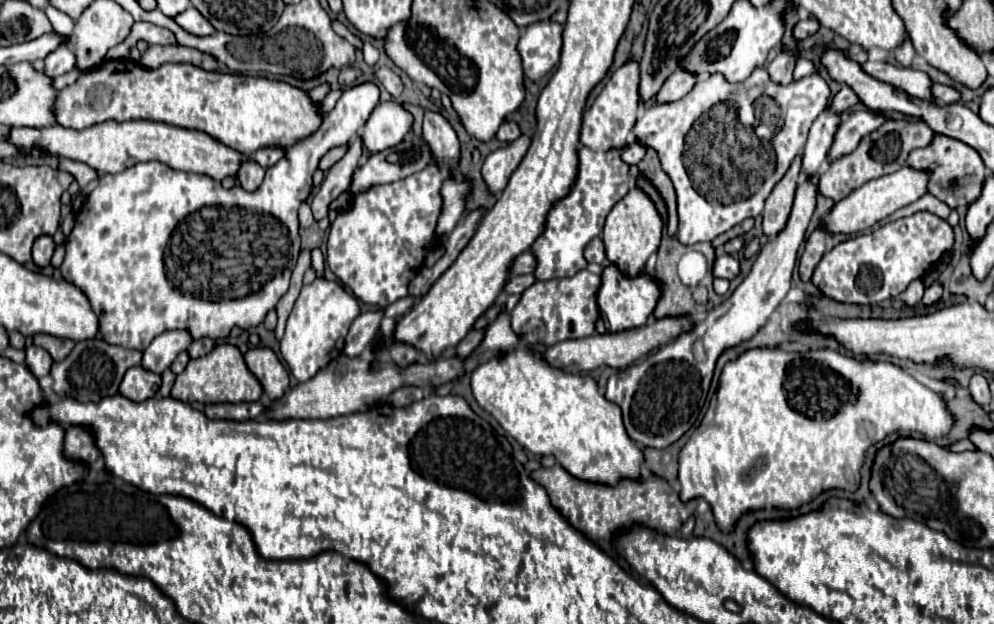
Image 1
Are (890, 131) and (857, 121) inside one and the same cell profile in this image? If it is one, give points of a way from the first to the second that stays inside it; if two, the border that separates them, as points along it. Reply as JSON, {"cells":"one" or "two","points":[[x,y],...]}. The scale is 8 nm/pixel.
{"cells":"two","points":[[827,163],[854,151],[860,139],[881,127],[889,119]]}

